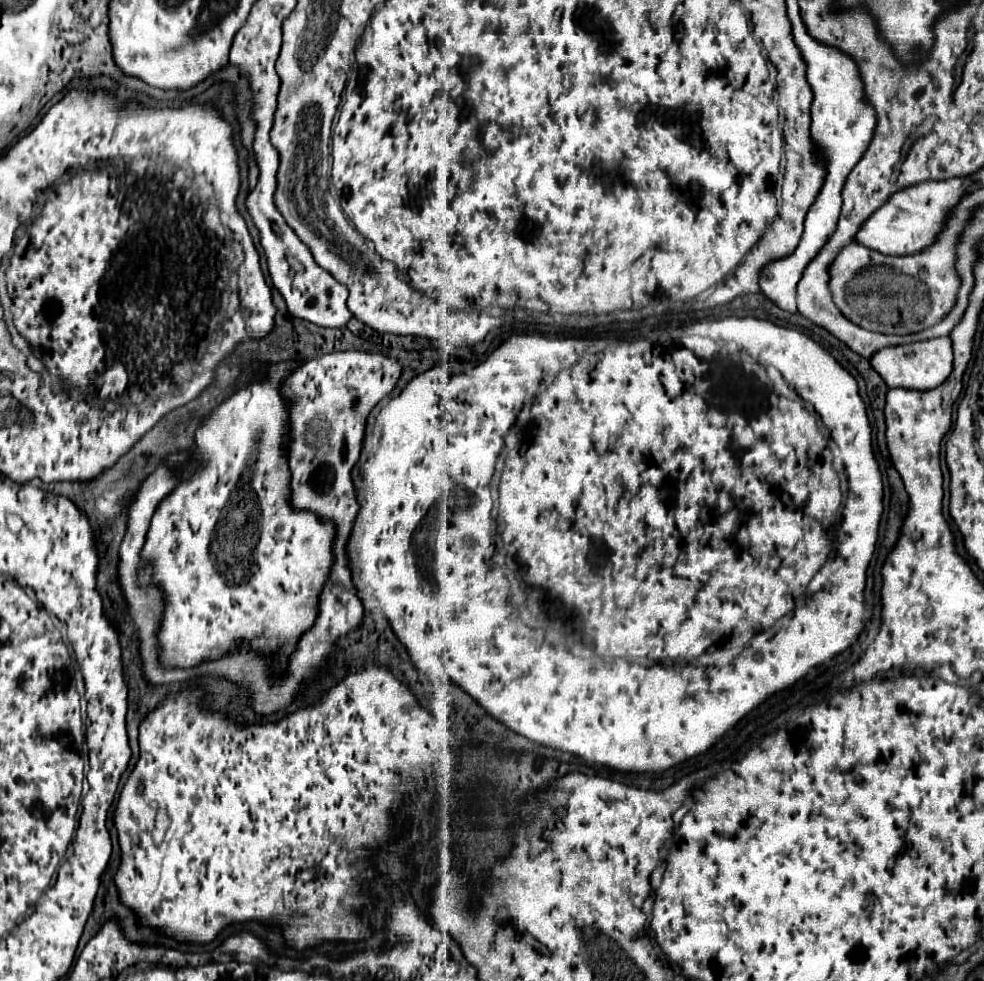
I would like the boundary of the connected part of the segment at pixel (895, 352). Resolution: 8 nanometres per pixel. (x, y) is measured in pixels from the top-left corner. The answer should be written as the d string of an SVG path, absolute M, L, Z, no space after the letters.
M948 336L904 344L904 346L892 346L878 350L870 364L874 370L882 376L888 388L910 388L910 390L932 390L940 386L952 372L952 342Z

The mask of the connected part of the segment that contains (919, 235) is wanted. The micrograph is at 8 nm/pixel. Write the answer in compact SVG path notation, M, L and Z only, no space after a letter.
M950 178L942 182L930 180L930 182L922 182L896 192L882 208L878 208L870 216L870 220L866 220L866 224L856 236L856 242L886 256L910 256L932 246L938 234L942 232L950 210L966 194L966 190L962 188L962 182L964 178Z

